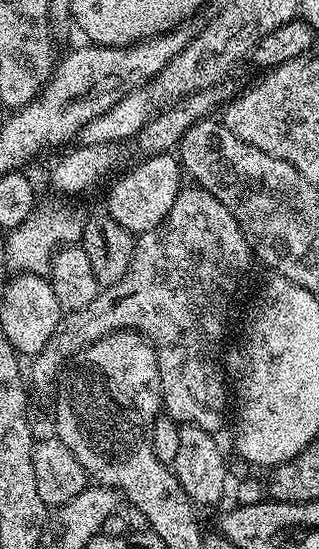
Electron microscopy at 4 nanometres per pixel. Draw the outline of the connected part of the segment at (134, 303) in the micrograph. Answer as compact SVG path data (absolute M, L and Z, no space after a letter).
M195 184L185 185L164 222L135 239L126 276L113 286L103 287L86 308L67 311L42 352L31 355L31 389L51 395L62 367L77 352L103 335L134 330L154 348L163 413L177 424L216 432L228 406L223 398L224 386L216 379L224 309L228 306L228 293L252 262L254 255L246 236L228 209L210 192Z

